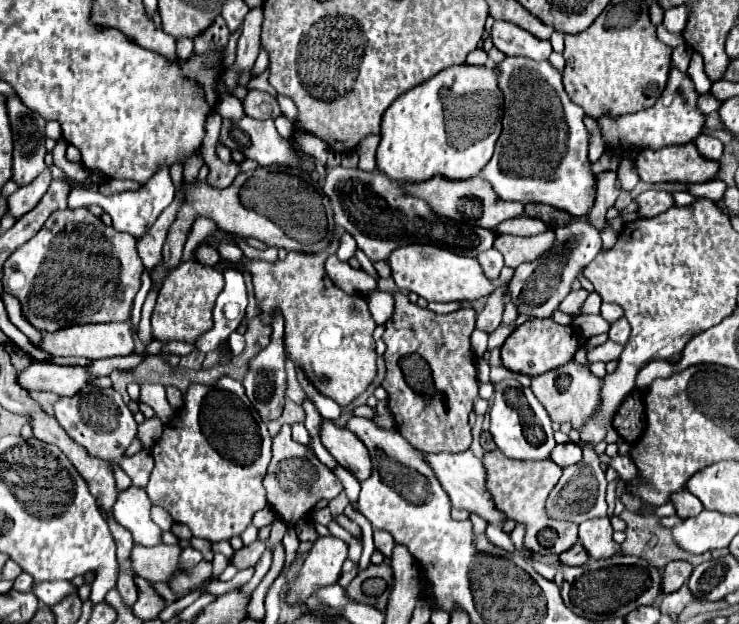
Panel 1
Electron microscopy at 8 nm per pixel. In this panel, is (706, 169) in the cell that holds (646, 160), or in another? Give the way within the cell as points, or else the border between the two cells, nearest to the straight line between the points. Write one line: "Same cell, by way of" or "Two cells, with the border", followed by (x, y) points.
Same cell, by way of (659, 175), (674, 172)

